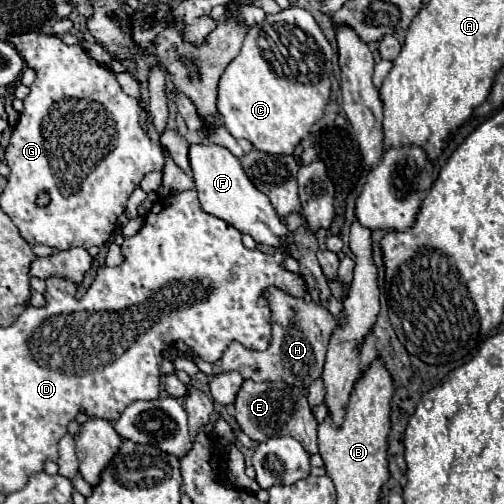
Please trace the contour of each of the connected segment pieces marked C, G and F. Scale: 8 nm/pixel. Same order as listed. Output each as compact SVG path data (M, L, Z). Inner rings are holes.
M289 7L251 27L241 53L219 79L217 111L233 137L249 139L255 149L273 155L293 155L295 147L325 113L331 93L333 49L319 25L299 7Z
M39 33L13 35L9 41L27 65L37 71L37 79L31 85L31 93L25 97L25 109L21 111L19 123L5 151L11 175L1 195L1 209L13 219L21 237L29 245L45 243L57 251L71 247L89 249L91 245L101 247L109 241L117 217L127 209L127 199L133 189L139 187L143 175L163 169L165 157L161 147L149 139L139 123L139 101L123 93L115 73L89 57L83 47L67 45L59 37ZM41 191L49 191L51 195L47 207L37 207L35 203Z
M195 143L189 147L189 163L195 189L205 213L227 221L241 233L249 233L257 243L265 243L271 247L281 247L283 243L287 243L287 229L283 219L277 217L277 211L273 209L269 197L265 197L249 181L241 167L241 161L229 149L215 143Z

